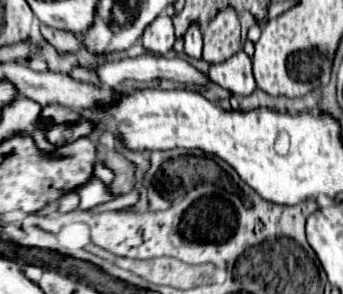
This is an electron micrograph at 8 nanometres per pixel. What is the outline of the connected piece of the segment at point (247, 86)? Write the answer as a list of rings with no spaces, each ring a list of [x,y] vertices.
[[[244,50],[228,58],[226,62],[212,64],[208,70],[212,82],[230,90],[236,96],[248,96],[256,88],[256,80],[252,76],[252,60]]]

